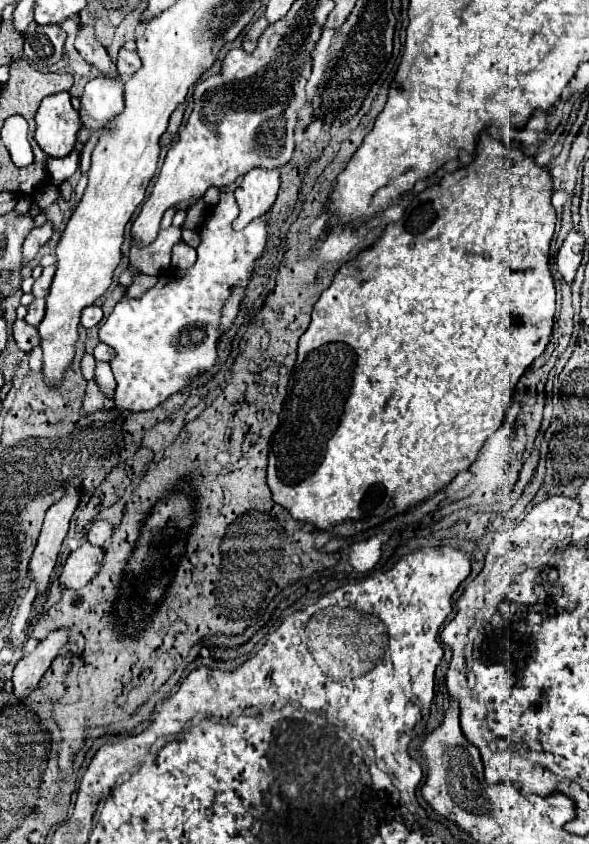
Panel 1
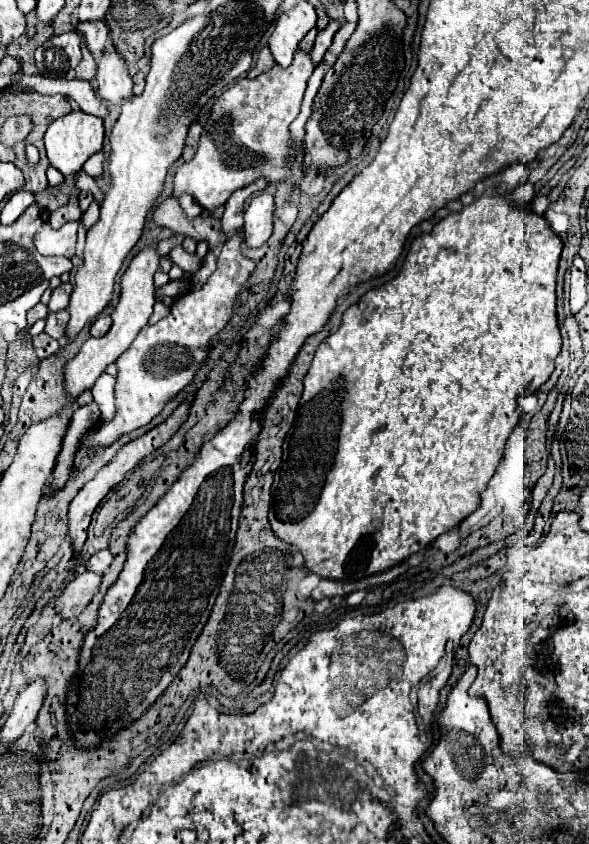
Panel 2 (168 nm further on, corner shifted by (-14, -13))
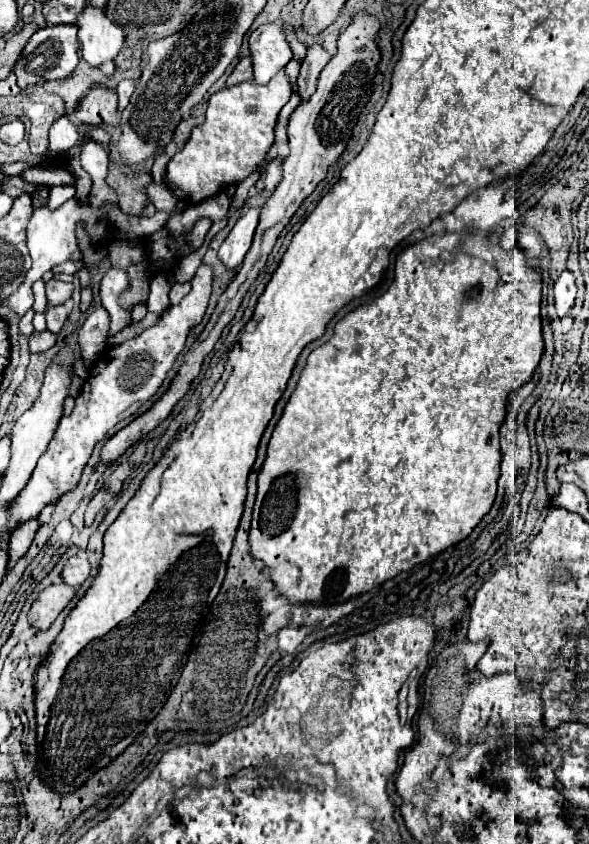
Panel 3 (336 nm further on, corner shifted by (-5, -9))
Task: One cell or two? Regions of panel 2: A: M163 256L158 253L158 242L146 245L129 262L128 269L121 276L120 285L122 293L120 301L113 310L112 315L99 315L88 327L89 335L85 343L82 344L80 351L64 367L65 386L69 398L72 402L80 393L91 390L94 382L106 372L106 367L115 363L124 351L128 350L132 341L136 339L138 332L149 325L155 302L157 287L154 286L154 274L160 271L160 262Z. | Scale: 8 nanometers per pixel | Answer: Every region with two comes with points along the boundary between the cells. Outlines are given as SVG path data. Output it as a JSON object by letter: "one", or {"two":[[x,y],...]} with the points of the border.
{"A":{"two":[[111,316],[112,324],[108,330],[101,336],[91,337]]}}

